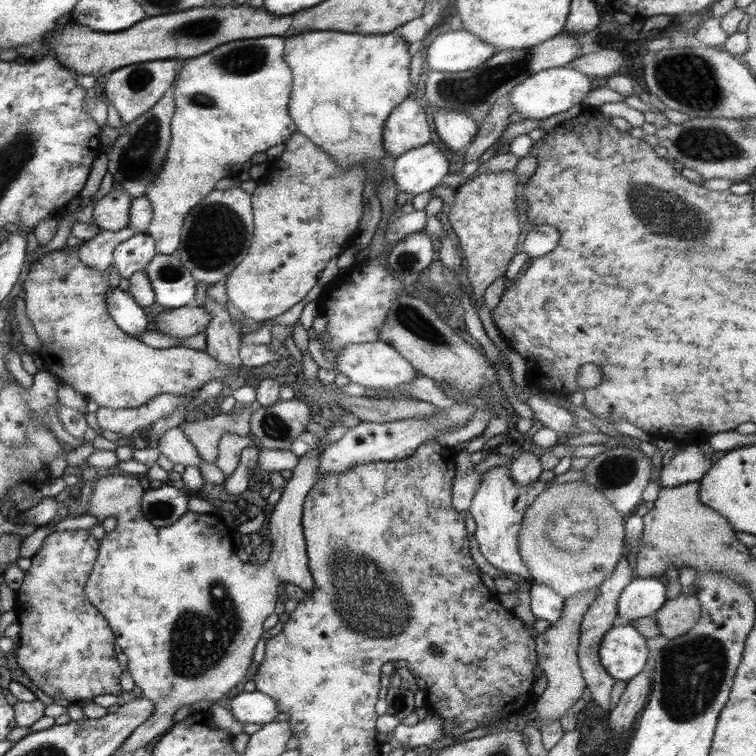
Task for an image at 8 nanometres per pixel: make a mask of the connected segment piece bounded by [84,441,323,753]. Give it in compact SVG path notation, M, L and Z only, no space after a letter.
M316 441L316 447L312 447L304 456L299 457L299 463L291 470L292 478L287 481L284 486L284 492L282 497L275 505L275 508L270 516L269 520L269 536L272 539L272 551L268 560L264 564L252 564L250 562L244 563L244 560L237 558L235 552L235 544L233 540L233 527L230 525L227 517L218 512L212 514L198 514L192 511L188 511L184 516L181 516L174 524L168 525L164 528L156 528L141 511L141 500L144 496L144 488L140 484L140 480L136 480L130 475L107 475L106 477L100 477L100 479L94 482L94 489L92 489L92 496L88 504L89 514L94 515L98 520L102 522L103 519L108 516L114 516L118 522L117 527L110 533L106 533L104 538L101 540L99 546L99 553L97 561L93 566L92 572L90 573L88 582L84 587L86 596L90 602L102 612L102 616L110 622L110 628L116 636L116 642L118 646L122 646L122 652L128 656L128 672L132 676L135 685L143 690L143 696L148 697L155 704L155 711L148 721L141 724L132 734L126 739L126 742L119 748L121 752L134 752L137 748L146 746L156 736L162 736L166 733L175 723L172 722L172 715L185 704L192 704L200 700L212 700L212 704L216 700L220 700L223 694L230 692L232 688L244 678L250 668L254 654L254 648L258 644L262 634L264 633L264 622L270 614L274 612L275 600L278 594L278 586L280 584L296 584L304 590L307 594L311 590L315 589L314 577L309 569L309 558L307 555L307 544L303 533L303 506L308 497L308 494L312 491L312 488L316 484L317 470L320 466L319 456L323 453L320 450L320 442Z

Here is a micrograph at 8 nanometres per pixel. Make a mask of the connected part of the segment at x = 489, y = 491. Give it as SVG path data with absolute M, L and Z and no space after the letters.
M498 465L489 468L482 475L480 488L472 498L469 507L470 516L477 524L475 536L483 557L498 570L502 570L504 573L518 574L528 580L531 574L518 550L518 533L526 509L532 506L536 498L546 490L546 484L537 482L520 486L514 484L510 476L511 465Z

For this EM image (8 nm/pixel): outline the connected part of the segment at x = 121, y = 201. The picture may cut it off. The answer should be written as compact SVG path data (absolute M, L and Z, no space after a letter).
M112 190L100 199L93 210L95 224L103 231L118 232L128 227L132 196L120 190Z

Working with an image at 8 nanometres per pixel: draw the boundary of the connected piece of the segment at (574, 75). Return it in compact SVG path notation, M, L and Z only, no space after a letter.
M572 66L548 68L537 72L520 84L517 84L512 93L508 94L513 103L513 110L522 114L526 119L544 120L554 114L570 110L574 104L582 104L584 97L592 89L592 78L583 72L578 72Z

